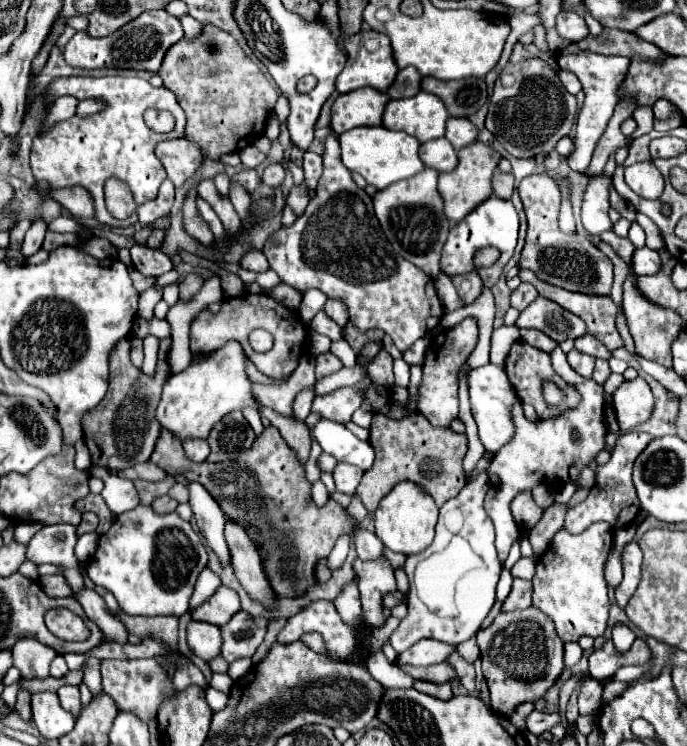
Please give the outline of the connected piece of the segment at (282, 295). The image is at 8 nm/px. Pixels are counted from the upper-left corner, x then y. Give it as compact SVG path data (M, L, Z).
M288 284L276 286L270 296L272 296L274 300L286 304L286 308L294 308L294 310L298 308L298 304L300 304L300 300L302 300L302 296L300 296L292 286L288 286Z

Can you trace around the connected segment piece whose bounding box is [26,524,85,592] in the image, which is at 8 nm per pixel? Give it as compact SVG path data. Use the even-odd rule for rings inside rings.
M50 524L44 526L28 544L28 560L34 564L56 564L62 567L74 592L84 588L84 580L78 570L74 546L78 542L76 526L72 524Z

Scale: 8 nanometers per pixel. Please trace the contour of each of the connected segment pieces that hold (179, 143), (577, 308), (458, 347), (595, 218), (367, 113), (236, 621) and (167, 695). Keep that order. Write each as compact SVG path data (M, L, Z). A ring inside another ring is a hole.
M184 138L160 142L154 152L162 160L168 178L176 186L182 186L184 180L196 172L196 168L200 166L204 158L202 150L194 142L184 140Z
M520 270L518 278L522 282L532 284L540 296L544 296L544 298L560 304L562 308L570 310L572 314L580 316L588 326L588 334L592 334L596 340L600 340L608 350L616 350L616 348L624 346L624 340L616 328L618 304L614 304L610 296L566 292L562 288L554 288L552 284L538 280L534 276L534 272L526 272L526 270Z
M464 318L454 328L438 332L426 350L424 366L422 366L422 386L420 386L420 414L428 418L432 426L450 426L450 422L458 416L458 370L470 356L478 342L478 326L476 318Z
M606 174L590 176L582 202L582 224L590 234L600 234L602 230L610 228L610 218L608 218L610 186L612 186L612 176Z
M374 88L340 94L332 106L330 128L342 134L356 126L380 126L388 100L390 96L386 92Z
M246 610L236 612L236 616L222 626L222 656L228 662L246 658L246 652L256 652L268 630L268 620L264 616L250 616Z
M102 660L102 684L106 686L106 694L114 698L118 710L132 712L138 716L144 724L150 724L156 720L158 708L162 700L172 700L178 690L164 670L164 666L156 660Z

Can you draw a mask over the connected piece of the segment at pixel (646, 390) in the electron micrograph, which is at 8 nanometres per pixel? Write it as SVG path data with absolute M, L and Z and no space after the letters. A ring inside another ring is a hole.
M644 378L624 382L612 396L620 430L630 430L652 416L654 396Z

